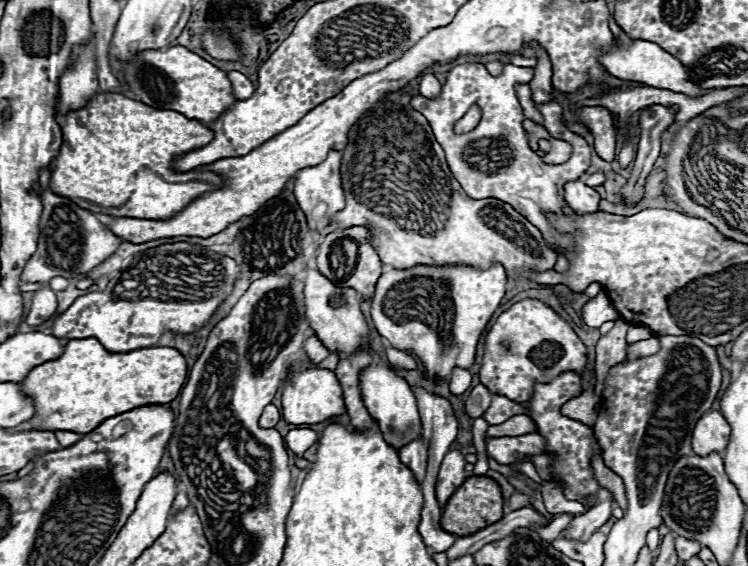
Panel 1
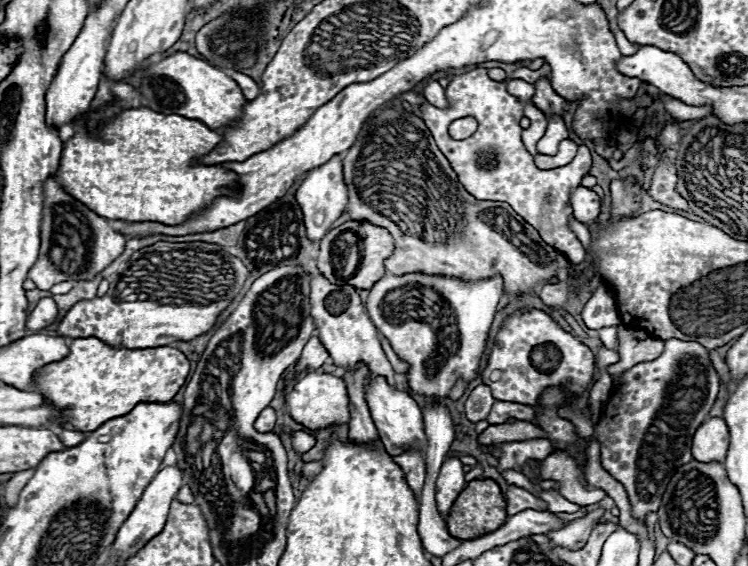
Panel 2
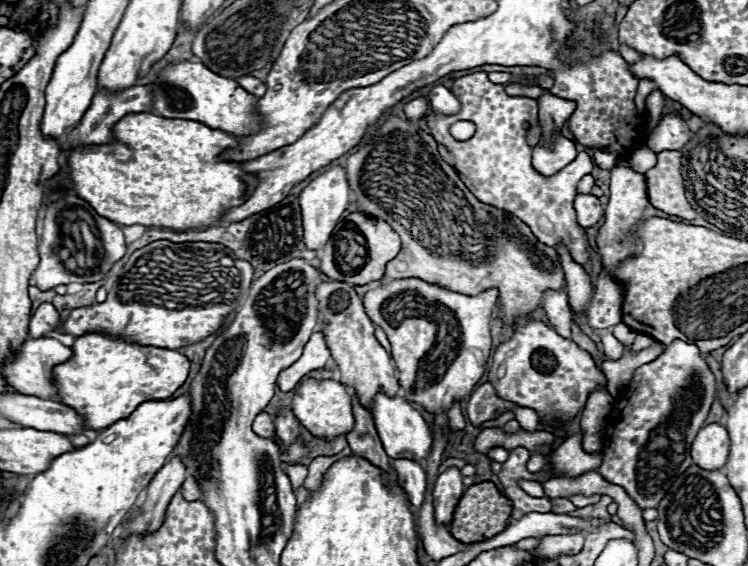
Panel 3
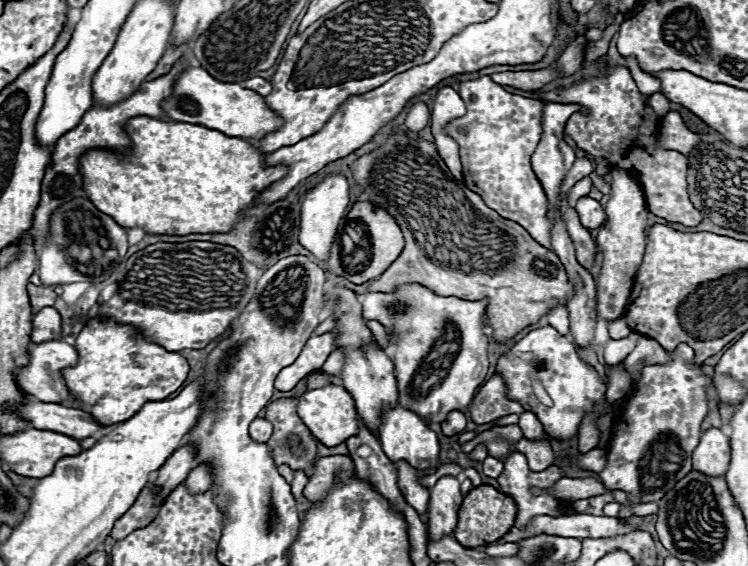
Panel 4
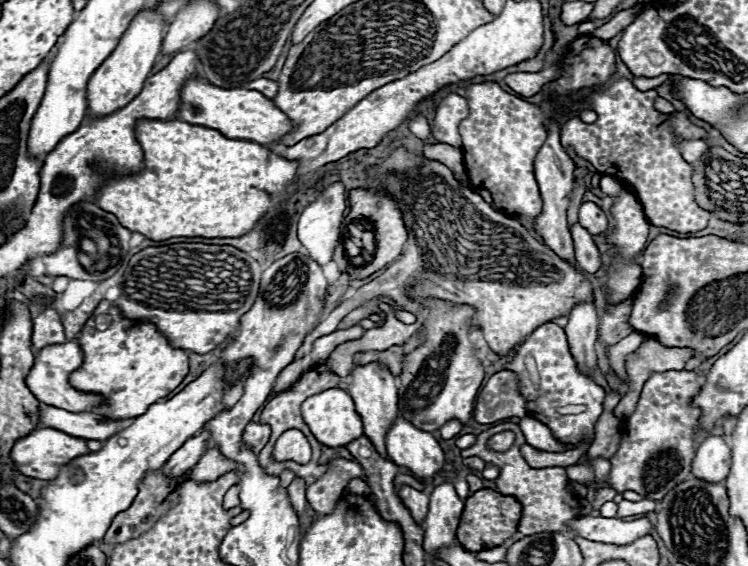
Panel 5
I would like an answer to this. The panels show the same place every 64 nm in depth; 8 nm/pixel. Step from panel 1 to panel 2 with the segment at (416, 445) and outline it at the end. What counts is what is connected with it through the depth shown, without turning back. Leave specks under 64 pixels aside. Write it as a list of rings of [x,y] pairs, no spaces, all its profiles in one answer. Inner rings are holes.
[[[408,450],[400,456],[396,456],[394,462],[402,468],[406,482],[408,482],[410,490],[414,492],[414,496],[418,500],[420,492],[422,492],[422,486],[424,486],[424,476],[426,476],[426,466],[424,466],[422,454],[416,452],[416,450]]]

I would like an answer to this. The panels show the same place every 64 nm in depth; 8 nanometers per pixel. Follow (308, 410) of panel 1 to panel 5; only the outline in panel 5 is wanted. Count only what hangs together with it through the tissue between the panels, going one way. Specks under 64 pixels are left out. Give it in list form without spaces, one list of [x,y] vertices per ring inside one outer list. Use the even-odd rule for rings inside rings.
[[[334,388],[334,390],[324,390],[322,394],[310,396],[304,404],[302,404],[302,416],[306,420],[306,424],[310,426],[312,434],[316,436],[316,440],[328,448],[340,448],[340,446],[348,446],[354,438],[360,438],[364,434],[362,428],[362,418],[358,416],[358,412],[354,410],[354,402],[350,398],[348,392],[344,392],[342,388]]]

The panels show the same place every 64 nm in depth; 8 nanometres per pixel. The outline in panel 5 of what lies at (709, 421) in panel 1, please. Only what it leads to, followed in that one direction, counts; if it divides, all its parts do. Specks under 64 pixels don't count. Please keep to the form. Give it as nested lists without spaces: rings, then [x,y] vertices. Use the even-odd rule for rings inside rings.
[[[706,436],[706,440],[696,450],[694,462],[692,462],[692,474],[698,480],[710,482],[710,484],[722,484],[726,476],[730,474],[732,458],[730,448],[724,442],[722,436]]]

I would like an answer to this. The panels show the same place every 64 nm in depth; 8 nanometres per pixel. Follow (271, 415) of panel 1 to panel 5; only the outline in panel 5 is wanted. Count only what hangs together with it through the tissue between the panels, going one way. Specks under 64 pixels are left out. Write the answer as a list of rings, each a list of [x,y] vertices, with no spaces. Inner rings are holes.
[[[250,422],[242,434],[244,446],[254,452],[260,452],[264,448],[264,444],[268,442],[268,438],[270,438],[270,428],[266,424],[252,424]]]

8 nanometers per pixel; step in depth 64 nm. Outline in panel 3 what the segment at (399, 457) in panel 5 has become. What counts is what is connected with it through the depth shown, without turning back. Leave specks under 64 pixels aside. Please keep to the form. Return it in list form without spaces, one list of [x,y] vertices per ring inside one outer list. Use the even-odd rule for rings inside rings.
[[[378,394],[374,398],[372,416],[376,422],[378,436],[390,458],[408,458],[408,460],[424,464],[424,460],[428,458],[428,454],[432,450],[434,438],[432,438],[432,432],[430,432],[430,426],[426,424],[426,420],[410,402],[406,402],[404,398],[388,398],[384,394]]]

